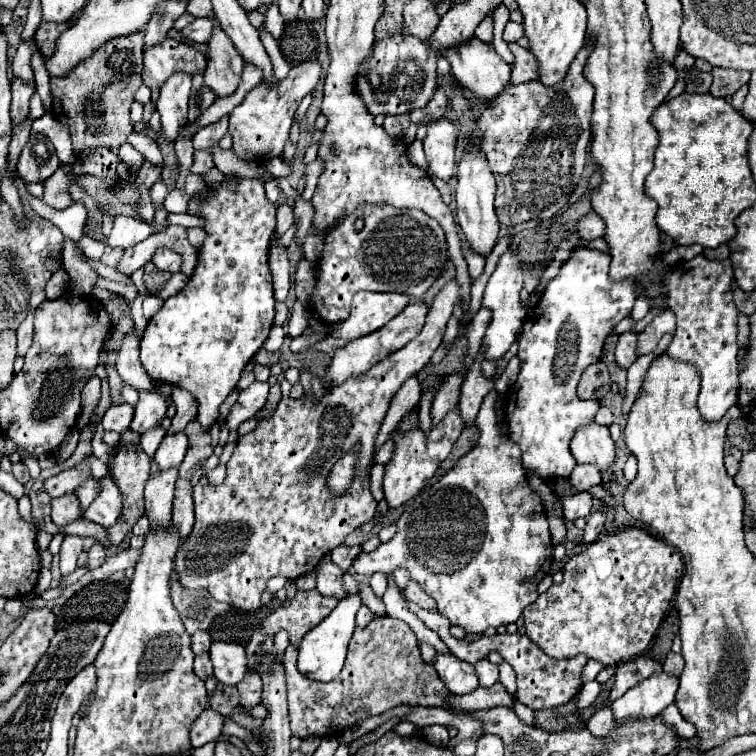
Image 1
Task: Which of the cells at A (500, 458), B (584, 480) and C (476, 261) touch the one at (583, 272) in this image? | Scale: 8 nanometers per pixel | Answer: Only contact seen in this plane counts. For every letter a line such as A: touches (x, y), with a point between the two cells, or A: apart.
A: touches (520, 452)
B: touches (572, 470)
C: apart

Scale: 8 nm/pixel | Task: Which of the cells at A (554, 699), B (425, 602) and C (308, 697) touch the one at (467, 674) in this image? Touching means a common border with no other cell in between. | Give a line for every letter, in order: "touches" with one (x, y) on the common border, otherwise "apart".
A: touches (460, 659)
B: apart
C: touches (440, 678)

